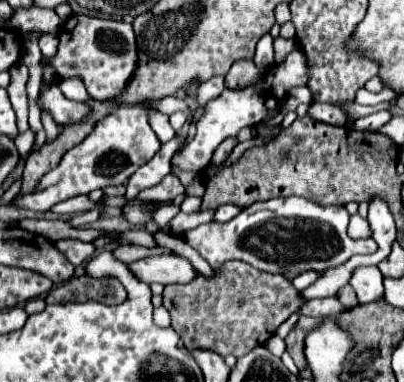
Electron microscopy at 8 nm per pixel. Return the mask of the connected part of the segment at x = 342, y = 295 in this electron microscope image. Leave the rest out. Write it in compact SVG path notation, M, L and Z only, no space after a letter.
M351 285L341 287L339 293L337 293L337 299L345 305L345 309L353 309L357 305L357 297L355 297L355 291L353 291Z

